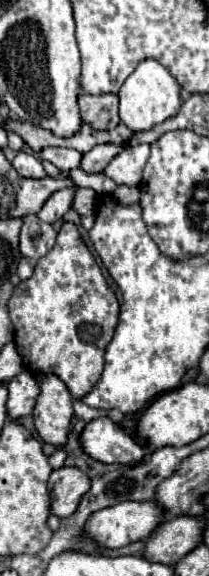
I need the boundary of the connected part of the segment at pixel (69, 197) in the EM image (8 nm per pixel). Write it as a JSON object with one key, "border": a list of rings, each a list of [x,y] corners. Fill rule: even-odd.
{"border":[[[74,186],[54,192],[54,194],[46,200],[46,204],[42,206],[38,218],[40,218],[42,222],[46,222],[46,224],[54,224],[54,222],[62,220],[64,214],[72,208],[74,196],[76,196],[76,188],[74,188]]]}

